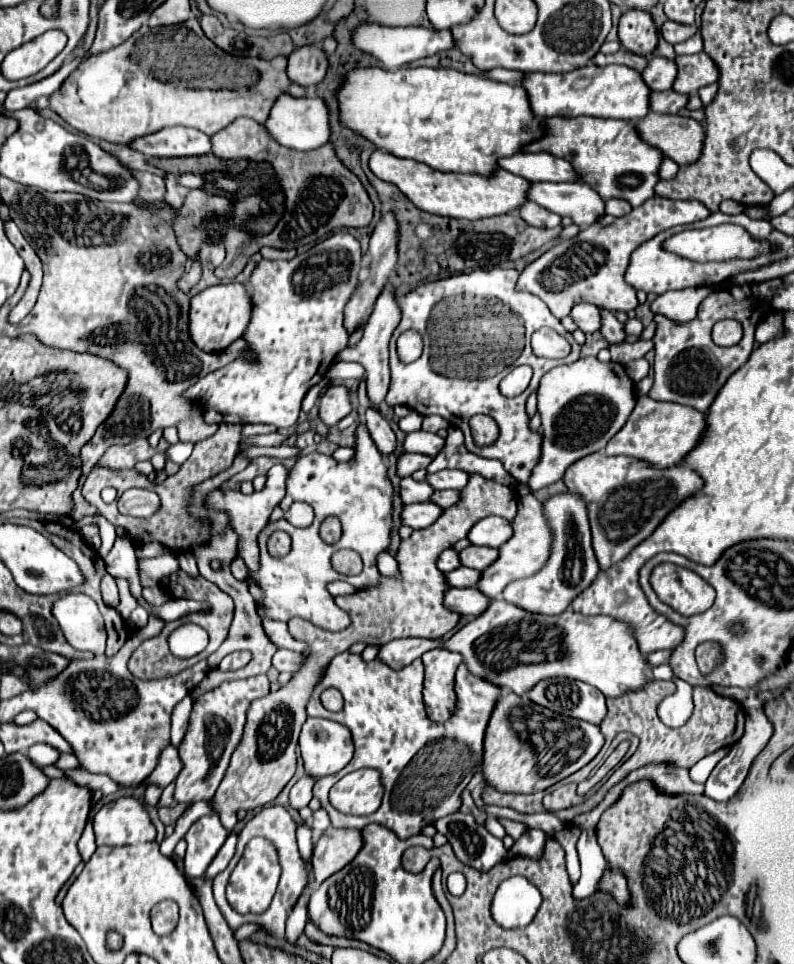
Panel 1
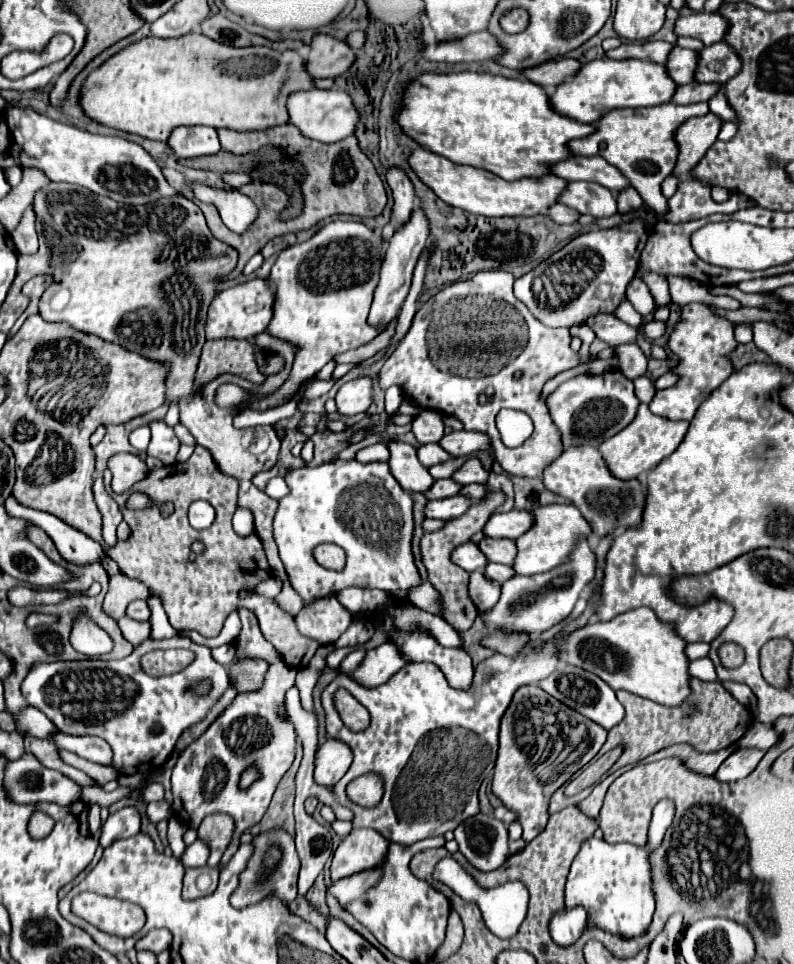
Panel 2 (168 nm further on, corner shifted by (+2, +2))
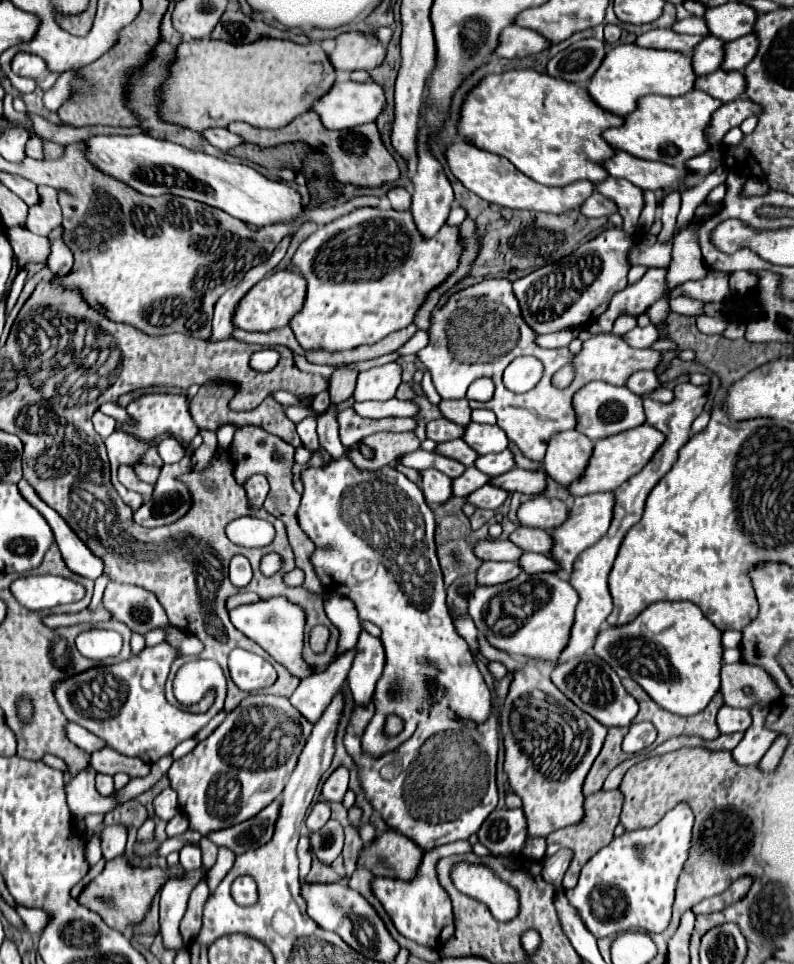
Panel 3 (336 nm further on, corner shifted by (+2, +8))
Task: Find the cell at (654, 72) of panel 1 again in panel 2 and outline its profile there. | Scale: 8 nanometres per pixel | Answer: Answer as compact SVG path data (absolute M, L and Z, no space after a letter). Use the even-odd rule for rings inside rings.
M676 46L666 62L666 68L676 84L690 84L694 82L694 74L698 68L698 52Z

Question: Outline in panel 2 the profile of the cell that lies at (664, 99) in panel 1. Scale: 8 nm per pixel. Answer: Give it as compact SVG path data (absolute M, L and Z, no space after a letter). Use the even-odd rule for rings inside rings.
M692 82L686 86L678 86L674 100L676 104L694 104L694 102L708 102L716 92L720 92L724 88L724 84L700 84L700 82Z

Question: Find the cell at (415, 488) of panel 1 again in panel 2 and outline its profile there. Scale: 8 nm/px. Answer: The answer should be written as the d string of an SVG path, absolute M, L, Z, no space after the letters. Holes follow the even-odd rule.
M436 480L434 486L426 492L428 500L442 500L442 498L450 498L460 494L460 488L464 488L462 484L456 484L454 480Z

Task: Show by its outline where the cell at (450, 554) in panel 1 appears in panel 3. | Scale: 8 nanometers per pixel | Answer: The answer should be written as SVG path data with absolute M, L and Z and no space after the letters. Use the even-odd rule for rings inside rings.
M478 540L474 544L474 554L484 562L488 560L506 562L506 560L520 558L520 548L508 540Z

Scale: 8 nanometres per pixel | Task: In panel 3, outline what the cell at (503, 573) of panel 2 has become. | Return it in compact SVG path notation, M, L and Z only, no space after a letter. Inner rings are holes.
M524 552L516 562L518 562L518 566L520 566L526 574L558 572L558 570L560 570L560 568L556 566L556 562L552 562L552 558L546 558L546 554L532 554L532 552Z

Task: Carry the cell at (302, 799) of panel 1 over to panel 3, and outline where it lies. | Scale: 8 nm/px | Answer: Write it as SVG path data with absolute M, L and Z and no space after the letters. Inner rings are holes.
M320 800L320 802L316 802L312 806L312 810L310 810L308 818L306 818L306 826L308 826L308 830L316 832L316 830L320 830L326 824L328 818L330 818L330 808L328 808L326 802Z

